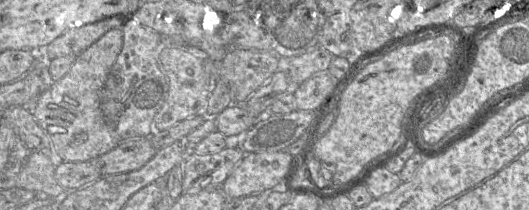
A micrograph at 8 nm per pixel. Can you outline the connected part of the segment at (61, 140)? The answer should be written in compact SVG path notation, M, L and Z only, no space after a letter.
M113 28L101 36L96 42L85 49L81 54L79 54L74 63L72 64L70 70L59 80L54 81L51 85L36 99L36 101L31 106L25 106L30 109L37 123L46 132L50 142L52 144L53 151L58 155L63 161L87 161L98 158L99 156L109 152L115 148L122 140L116 133L115 129L106 121L102 109L101 109L101 91L104 87L105 81L107 79L108 73L116 61L121 49L123 47L123 32L122 28Z

